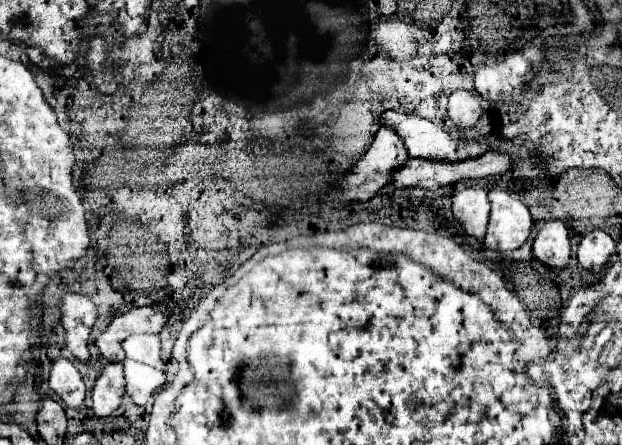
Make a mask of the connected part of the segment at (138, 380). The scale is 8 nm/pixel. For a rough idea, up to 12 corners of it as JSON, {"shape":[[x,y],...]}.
{"shape":[[125,359],[125,391],[137,405],[165,385],[165,373]]}

